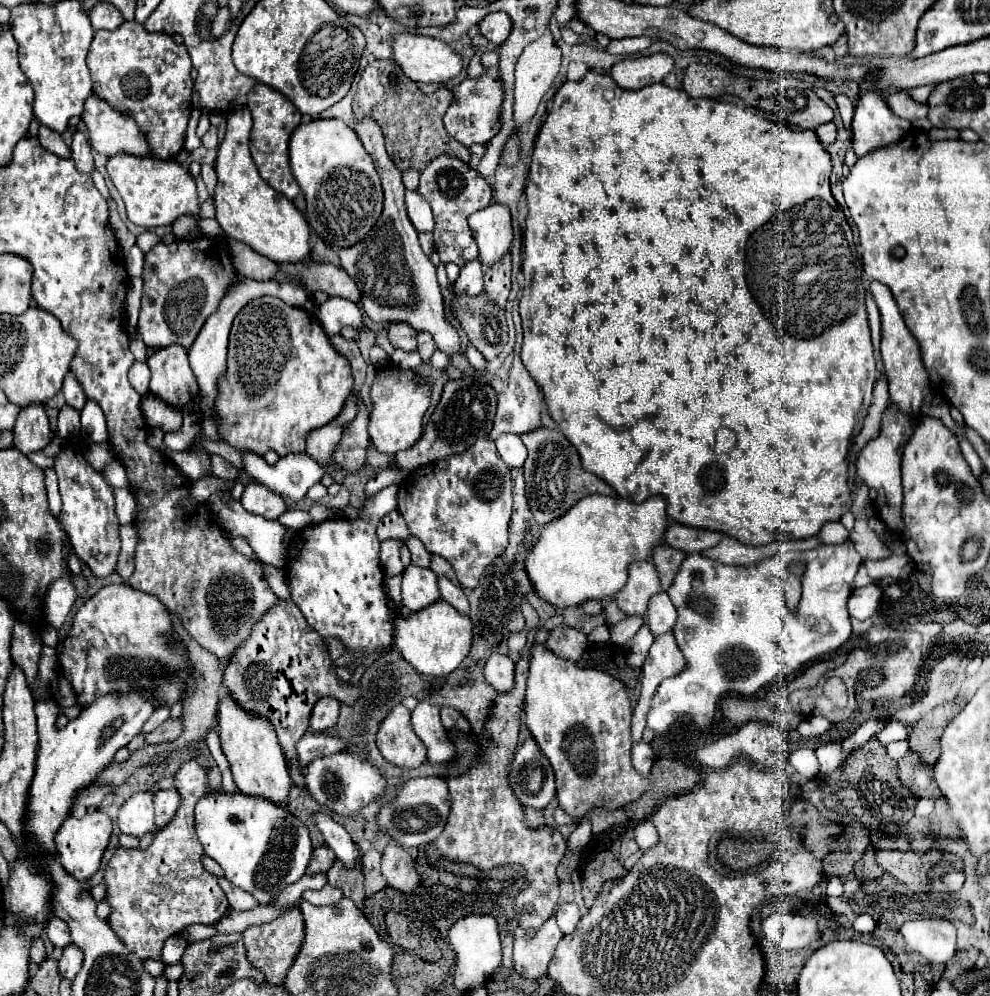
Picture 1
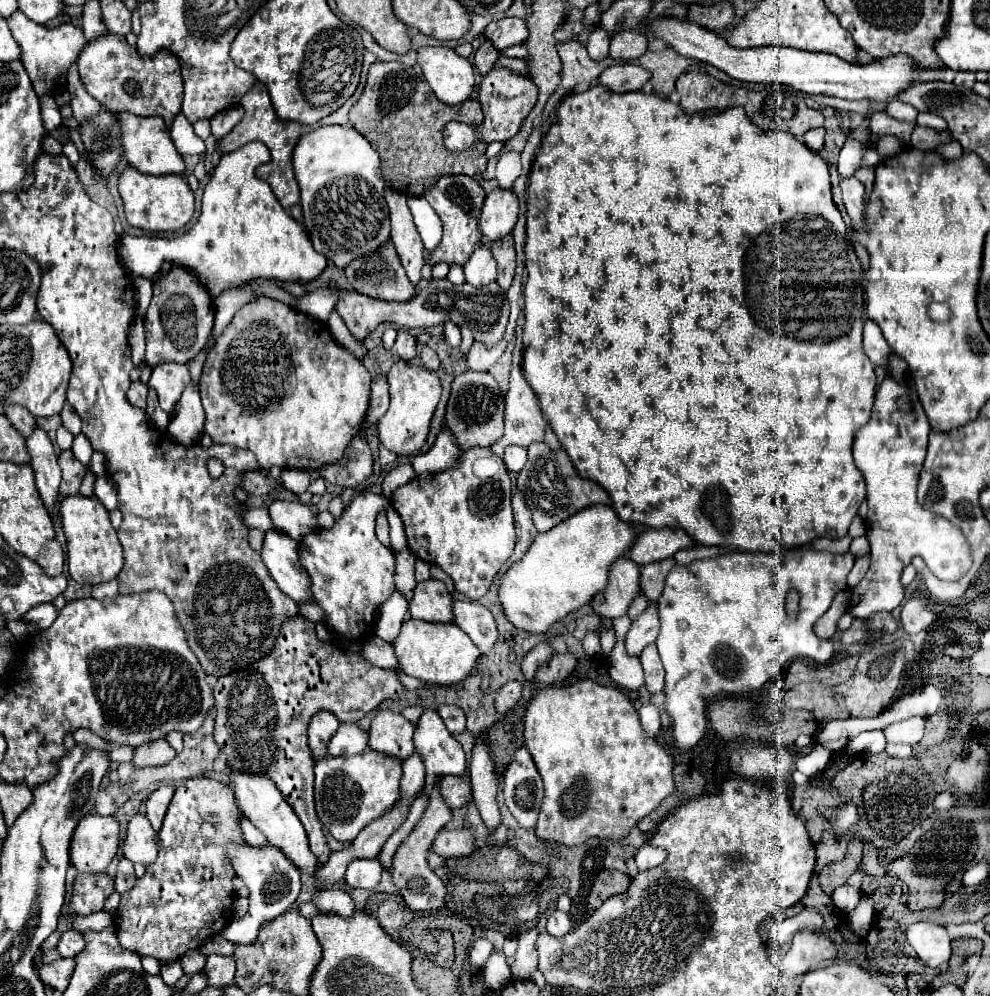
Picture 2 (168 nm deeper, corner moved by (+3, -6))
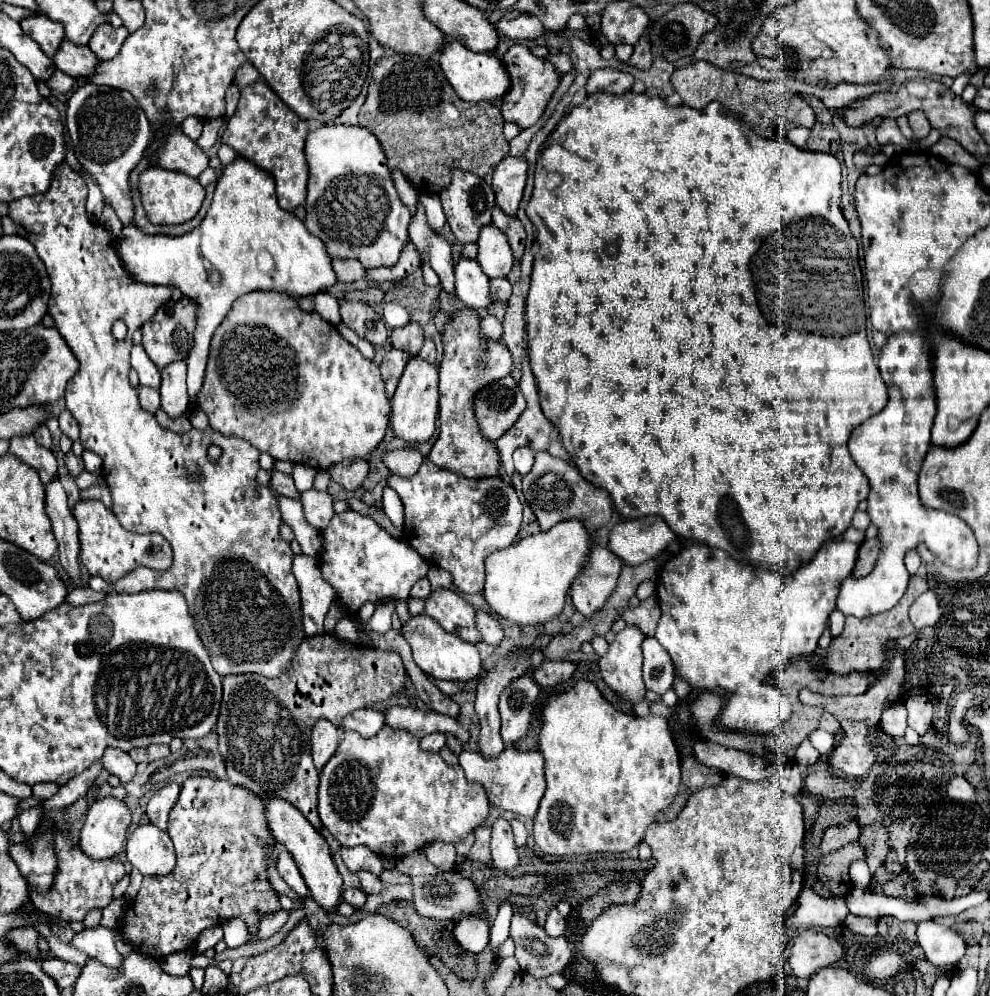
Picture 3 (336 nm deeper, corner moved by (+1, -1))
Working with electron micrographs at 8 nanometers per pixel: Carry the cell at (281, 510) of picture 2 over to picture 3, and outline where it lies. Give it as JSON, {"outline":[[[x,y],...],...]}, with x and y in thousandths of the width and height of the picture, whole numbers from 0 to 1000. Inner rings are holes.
{"outline":[[[312,491],[312,493],[304,495],[304,505],[306,505],[306,513],[308,513],[310,523],[322,533],[326,533],[332,527],[334,519],[338,517],[336,499],[330,493]]]}

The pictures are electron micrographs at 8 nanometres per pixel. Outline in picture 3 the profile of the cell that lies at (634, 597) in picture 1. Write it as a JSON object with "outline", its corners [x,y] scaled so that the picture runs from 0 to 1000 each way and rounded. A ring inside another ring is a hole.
{"outline":[[[597,549],[595,563],[585,575],[585,581],[577,585],[575,597],[581,611],[591,619],[605,613],[621,593],[627,569],[629,565],[613,549]]]}

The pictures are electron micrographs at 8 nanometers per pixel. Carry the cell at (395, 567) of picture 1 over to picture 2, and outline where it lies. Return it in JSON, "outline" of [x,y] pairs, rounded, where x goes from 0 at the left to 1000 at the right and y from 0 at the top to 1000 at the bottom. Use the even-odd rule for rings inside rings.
{"outline":[[[393,508],[393,528],[395,528],[395,550],[399,554],[405,554],[411,550],[411,542],[409,542],[409,532],[407,532],[407,526],[405,526],[405,520],[401,518],[401,514]]]}

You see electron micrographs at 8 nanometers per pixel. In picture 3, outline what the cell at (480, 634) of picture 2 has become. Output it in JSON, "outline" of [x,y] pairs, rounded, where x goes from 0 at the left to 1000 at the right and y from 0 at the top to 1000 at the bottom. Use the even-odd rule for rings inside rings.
{"outline":[[[482,613],[482,626],[484,626],[482,630],[484,630],[490,646],[494,646],[494,648],[504,648],[506,646],[508,630],[498,617],[494,617],[492,613]]]}

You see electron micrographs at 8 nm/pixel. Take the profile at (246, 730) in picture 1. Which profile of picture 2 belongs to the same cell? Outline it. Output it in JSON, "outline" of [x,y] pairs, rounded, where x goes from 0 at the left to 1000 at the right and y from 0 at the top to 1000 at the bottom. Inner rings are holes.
{"outline":[[[233,773],[231,777],[233,777],[233,787],[231,789],[235,791],[235,797],[237,797],[237,803],[239,803],[239,809],[243,811],[243,815],[268,837],[272,847],[284,851],[288,855],[288,859],[292,859],[292,863],[300,871],[316,878],[322,867],[320,867],[320,861],[316,859],[316,855],[312,853],[308,831],[302,825],[296,811],[284,799],[284,795],[276,787],[276,783],[268,781],[266,777],[254,777],[254,775],[243,775],[243,773]]]}

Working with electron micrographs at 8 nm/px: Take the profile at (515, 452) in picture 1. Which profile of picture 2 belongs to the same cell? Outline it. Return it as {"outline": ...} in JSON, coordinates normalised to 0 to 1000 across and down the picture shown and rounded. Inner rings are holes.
{"outline":[[[514,448],[508,454],[508,462],[510,462],[514,474],[526,474],[526,470],[530,468],[530,462],[532,462],[532,452],[526,448]]]}

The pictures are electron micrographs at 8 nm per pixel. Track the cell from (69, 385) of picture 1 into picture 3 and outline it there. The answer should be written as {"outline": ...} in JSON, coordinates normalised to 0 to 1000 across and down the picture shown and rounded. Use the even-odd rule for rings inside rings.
{"outline":[[[68,411],[60,417],[60,429],[62,429],[64,437],[68,437],[72,443],[80,441],[80,427],[78,427],[78,423],[74,421],[74,417]]]}

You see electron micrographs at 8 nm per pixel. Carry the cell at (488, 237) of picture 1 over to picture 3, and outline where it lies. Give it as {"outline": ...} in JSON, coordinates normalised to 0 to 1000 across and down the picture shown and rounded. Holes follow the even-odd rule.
{"outline":[[[512,156],[498,174],[498,192],[502,204],[512,216],[520,216],[532,182],[532,160]]]}

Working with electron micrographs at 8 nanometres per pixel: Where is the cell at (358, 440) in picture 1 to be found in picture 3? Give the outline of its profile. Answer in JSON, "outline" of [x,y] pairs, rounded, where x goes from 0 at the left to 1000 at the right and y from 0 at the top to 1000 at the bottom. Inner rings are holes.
{"outline":[[[357,461],[353,467],[336,467],[332,469],[334,481],[342,485],[351,493],[359,493],[365,489],[367,481],[373,475],[373,465],[369,461]]]}

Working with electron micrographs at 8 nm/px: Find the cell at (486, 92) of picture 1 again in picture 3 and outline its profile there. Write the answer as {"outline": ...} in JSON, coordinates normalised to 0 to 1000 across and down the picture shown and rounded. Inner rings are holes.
{"outline":[[[524,43],[514,47],[514,51],[508,57],[508,63],[512,67],[512,73],[516,75],[516,91],[508,97],[506,113],[508,113],[510,121],[520,121],[526,130],[532,130],[532,128],[540,126],[544,121],[544,117],[551,113],[551,107],[553,107],[557,95],[565,87],[567,73],[561,69],[561,65],[557,61],[540,57],[534,51],[534,47],[524,45]]]}

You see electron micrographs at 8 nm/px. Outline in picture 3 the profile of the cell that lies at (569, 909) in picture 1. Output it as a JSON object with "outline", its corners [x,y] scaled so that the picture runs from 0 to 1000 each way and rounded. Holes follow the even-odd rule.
{"outline":[[[559,911],[553,919],[553,925],[551,925],[551,935],[555,941],[567,941],[571,937],[573,929],[571,929],[571,923],[565,919],[565,915]]]}

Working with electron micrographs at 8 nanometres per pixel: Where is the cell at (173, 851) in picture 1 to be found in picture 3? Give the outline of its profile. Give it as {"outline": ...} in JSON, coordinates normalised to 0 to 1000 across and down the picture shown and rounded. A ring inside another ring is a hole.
{"outline":[[[191,780],[185,786],[183,798],[171,818],[169,836],[179,854],[179,868],[175,877],[167,881],[144,881],[144,889],[134,909],[128,911],[120,931],[122,939],[130,943],[136,955],[142,959],[153,959],[155,963],[165,963],[173,957],[191,953],[199,939],[209,931],[241,921],[252,935],[262,935],[264,921],[284,913],[282,899],[272,889],[270,879],[274,854],[280,844],[270,828],[268,804],[262,798],[249,794],[247,790],[235,788],[229,782]]]}

